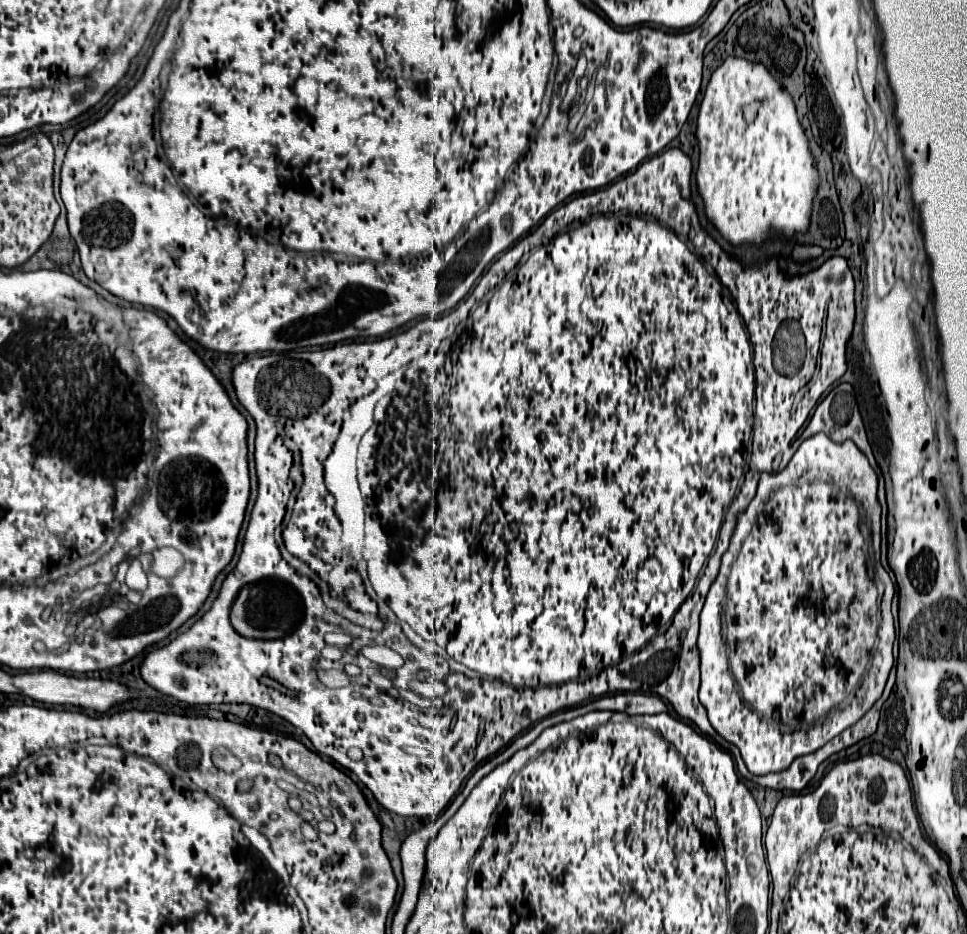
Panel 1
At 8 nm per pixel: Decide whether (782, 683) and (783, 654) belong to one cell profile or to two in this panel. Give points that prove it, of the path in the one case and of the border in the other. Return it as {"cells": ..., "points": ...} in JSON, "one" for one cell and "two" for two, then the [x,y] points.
{"cells":"one","points":[[781,681],[792,665]]}

